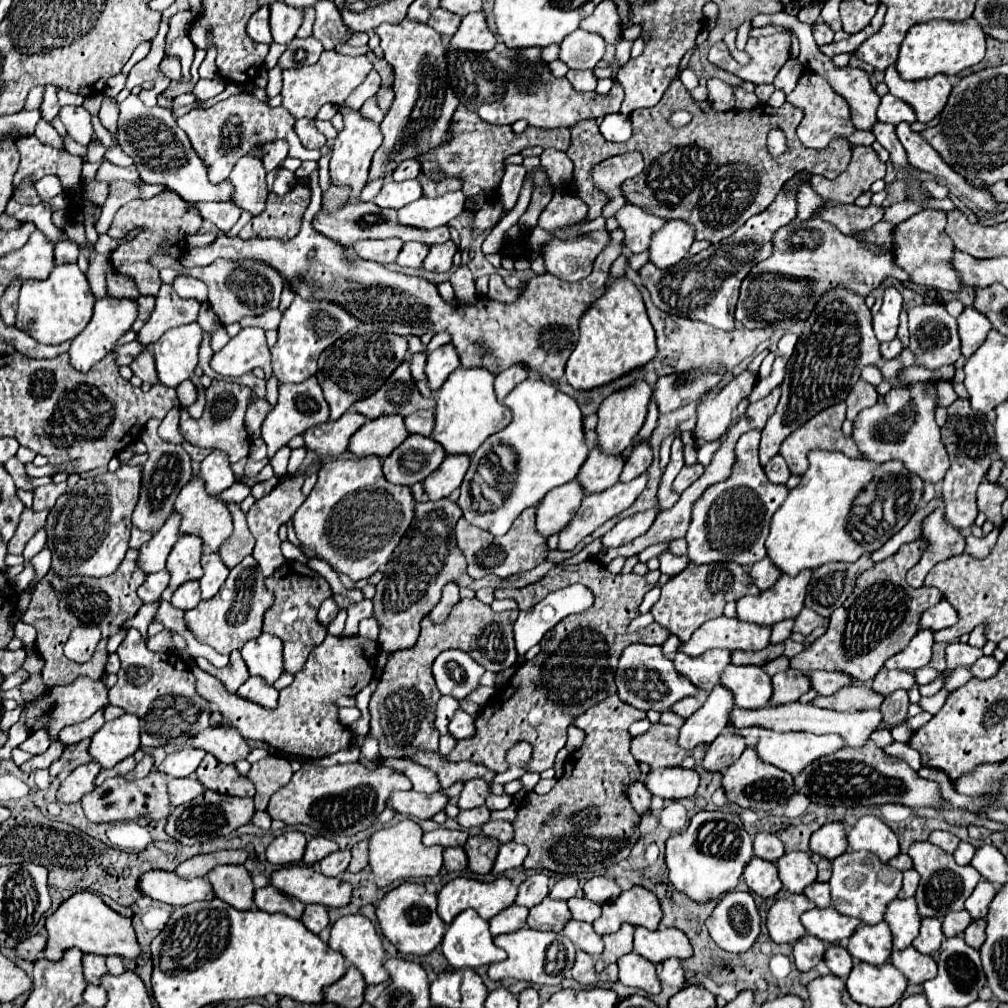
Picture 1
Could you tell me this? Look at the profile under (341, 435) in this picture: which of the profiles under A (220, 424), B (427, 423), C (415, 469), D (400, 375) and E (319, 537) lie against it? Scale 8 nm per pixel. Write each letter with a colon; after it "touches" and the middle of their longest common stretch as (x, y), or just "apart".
A: apart
B: apart
C: apart
D: touches (360, 413)
E: touches (330, 457)

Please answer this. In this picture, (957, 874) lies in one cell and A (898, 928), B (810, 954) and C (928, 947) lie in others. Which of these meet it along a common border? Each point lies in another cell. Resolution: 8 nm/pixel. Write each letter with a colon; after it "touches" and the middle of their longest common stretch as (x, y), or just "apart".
A: touches (916, 907)
B: apart
C: touches (932, 917)

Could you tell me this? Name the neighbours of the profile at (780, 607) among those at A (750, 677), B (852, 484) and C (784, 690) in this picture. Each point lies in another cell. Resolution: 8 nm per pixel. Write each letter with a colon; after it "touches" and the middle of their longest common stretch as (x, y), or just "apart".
A: apart
B: touches (797, 573)
C: apart

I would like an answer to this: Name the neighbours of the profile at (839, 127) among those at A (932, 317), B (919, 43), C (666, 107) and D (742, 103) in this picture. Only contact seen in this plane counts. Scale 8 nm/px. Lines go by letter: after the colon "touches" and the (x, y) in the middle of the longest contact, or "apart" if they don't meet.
A: apart
B: apart
C: touches (808, 146)
D: apart

